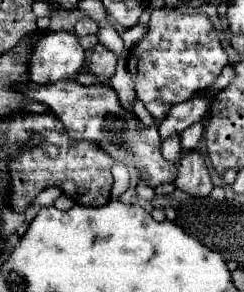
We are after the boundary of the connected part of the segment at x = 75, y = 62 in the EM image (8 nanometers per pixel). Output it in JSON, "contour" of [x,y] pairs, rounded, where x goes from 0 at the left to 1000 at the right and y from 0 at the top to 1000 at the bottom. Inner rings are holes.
{"contour":[[[201,110],[168,123],[127,178],[119,267],[143,288],[307,274],[348,226],[348,178],[291,110]]]}

